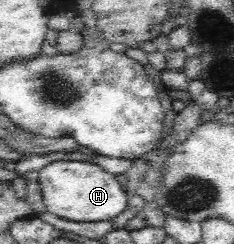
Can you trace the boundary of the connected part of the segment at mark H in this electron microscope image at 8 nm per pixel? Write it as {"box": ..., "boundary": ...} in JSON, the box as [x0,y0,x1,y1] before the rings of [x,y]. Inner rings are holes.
{"box":[37,160,128,222],"boundary":[[[59,160],[47,164],[39,171],[37,180],[42,190],[46,210],[71,222],[110,221],[120,215],[128,205],[126,191],[116,176],[98,164],[90,162]]]}

